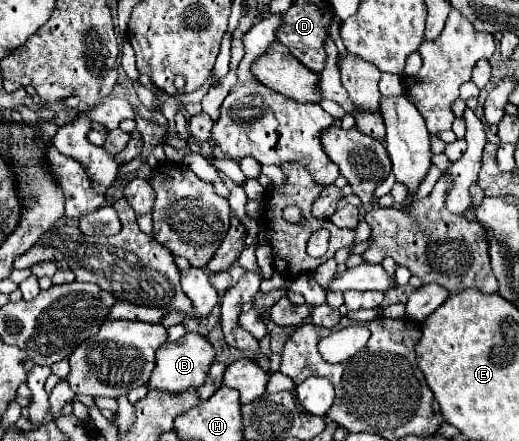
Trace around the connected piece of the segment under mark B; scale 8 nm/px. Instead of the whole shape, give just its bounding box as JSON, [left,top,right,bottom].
[148,333,214,395]

